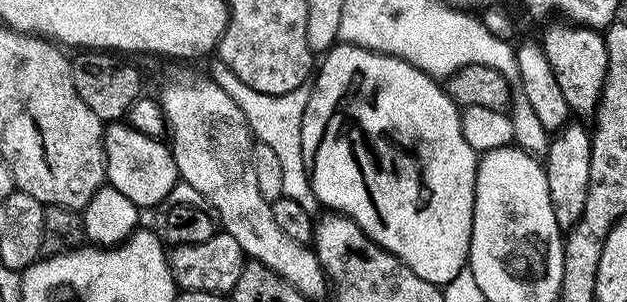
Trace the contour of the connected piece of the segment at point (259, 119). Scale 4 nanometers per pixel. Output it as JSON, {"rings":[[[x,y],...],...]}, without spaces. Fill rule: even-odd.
{"rings":[[[213,58],[208,63],[210,63],[206,71],[208,78],[237,102],[250,124],[252,135],[277,154],[278,161],[281,162],[283,195],[293,198],[293,202],[305,206],[305,210],[309,210],[312,214],[318,213],[321,205],[311,189],[311,177],[301,150],[301,122],[304,120],[305,107],[311,97],[310,89],[299,88],[283,95],[261,94],[237,78],[229,70],[229,66],[225,66],[225,62]]]}

